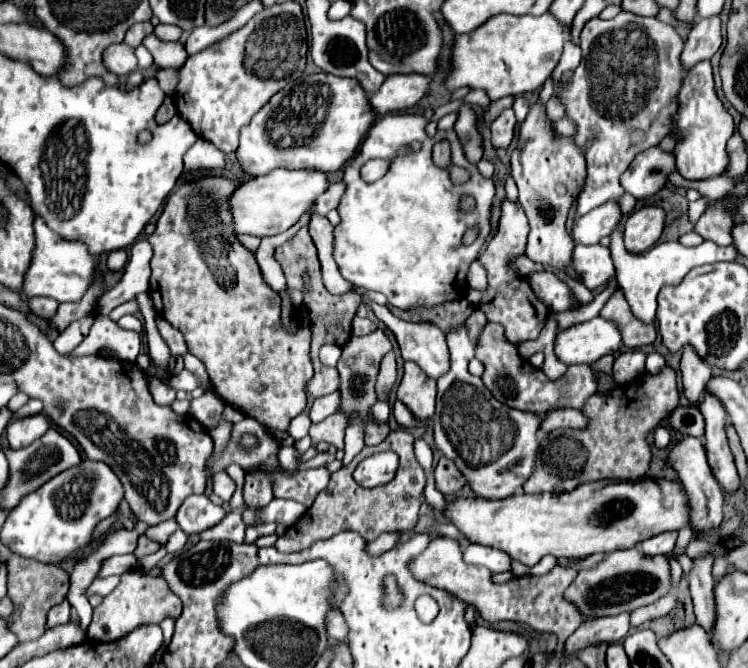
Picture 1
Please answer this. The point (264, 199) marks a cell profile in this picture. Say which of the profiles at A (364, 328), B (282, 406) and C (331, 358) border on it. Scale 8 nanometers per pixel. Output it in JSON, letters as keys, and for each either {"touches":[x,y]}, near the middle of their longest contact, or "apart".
{"A":"apart","B":{"touches":[230,212]},"C":"apart"}

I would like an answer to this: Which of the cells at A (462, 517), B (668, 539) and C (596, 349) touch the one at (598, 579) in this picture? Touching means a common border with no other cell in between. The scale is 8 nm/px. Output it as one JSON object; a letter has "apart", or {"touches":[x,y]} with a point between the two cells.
{"A":{"touches":[622,549]},"B":{"touches":[648,554]},"C":"apart"}

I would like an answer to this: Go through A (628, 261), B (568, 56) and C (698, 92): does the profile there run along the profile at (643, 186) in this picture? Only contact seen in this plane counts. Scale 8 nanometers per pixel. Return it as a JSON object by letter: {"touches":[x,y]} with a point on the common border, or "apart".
{"A":"apart","B":"apart","C":{"touches":[675,161]}}

